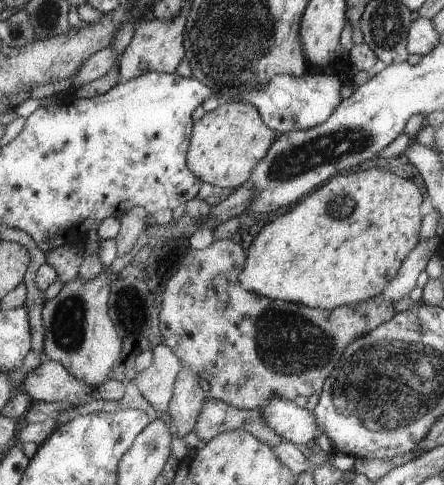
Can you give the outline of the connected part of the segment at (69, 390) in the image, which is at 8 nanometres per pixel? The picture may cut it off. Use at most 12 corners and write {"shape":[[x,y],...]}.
{"shape":[[49,359],[19,388],[38,402],[90,402],[95,389]]}

